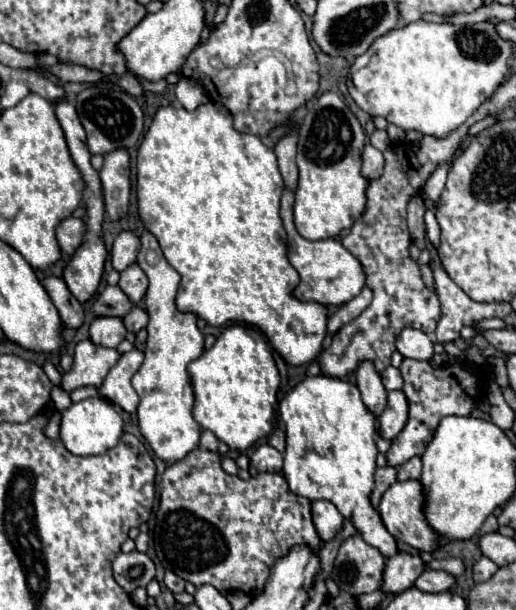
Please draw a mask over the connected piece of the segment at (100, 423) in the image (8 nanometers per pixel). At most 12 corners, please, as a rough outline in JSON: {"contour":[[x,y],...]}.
{"contour":[[100,396],[60,412],[60,440],[76,456],[104,454],[122,418]]}

